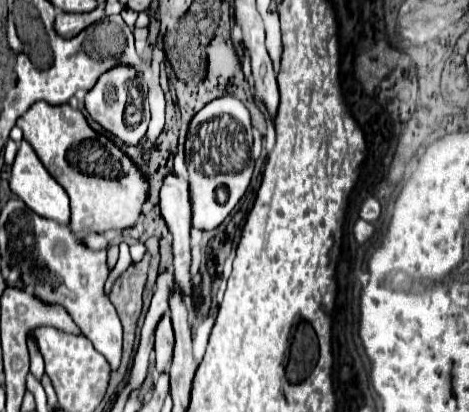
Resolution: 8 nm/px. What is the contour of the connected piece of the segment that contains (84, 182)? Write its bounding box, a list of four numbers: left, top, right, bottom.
[16,102,148,234]

